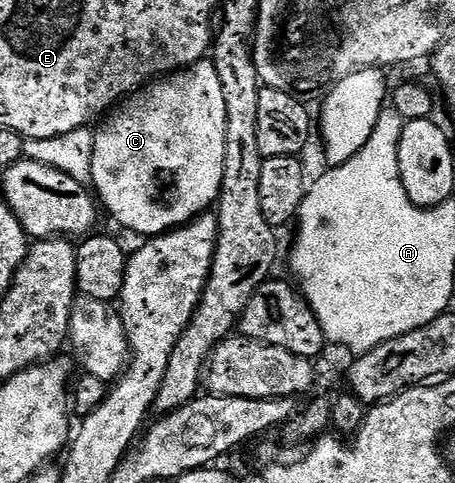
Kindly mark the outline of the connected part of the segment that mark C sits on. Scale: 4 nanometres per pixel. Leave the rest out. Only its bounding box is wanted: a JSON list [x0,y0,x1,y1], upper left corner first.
[92,59,226,239]

